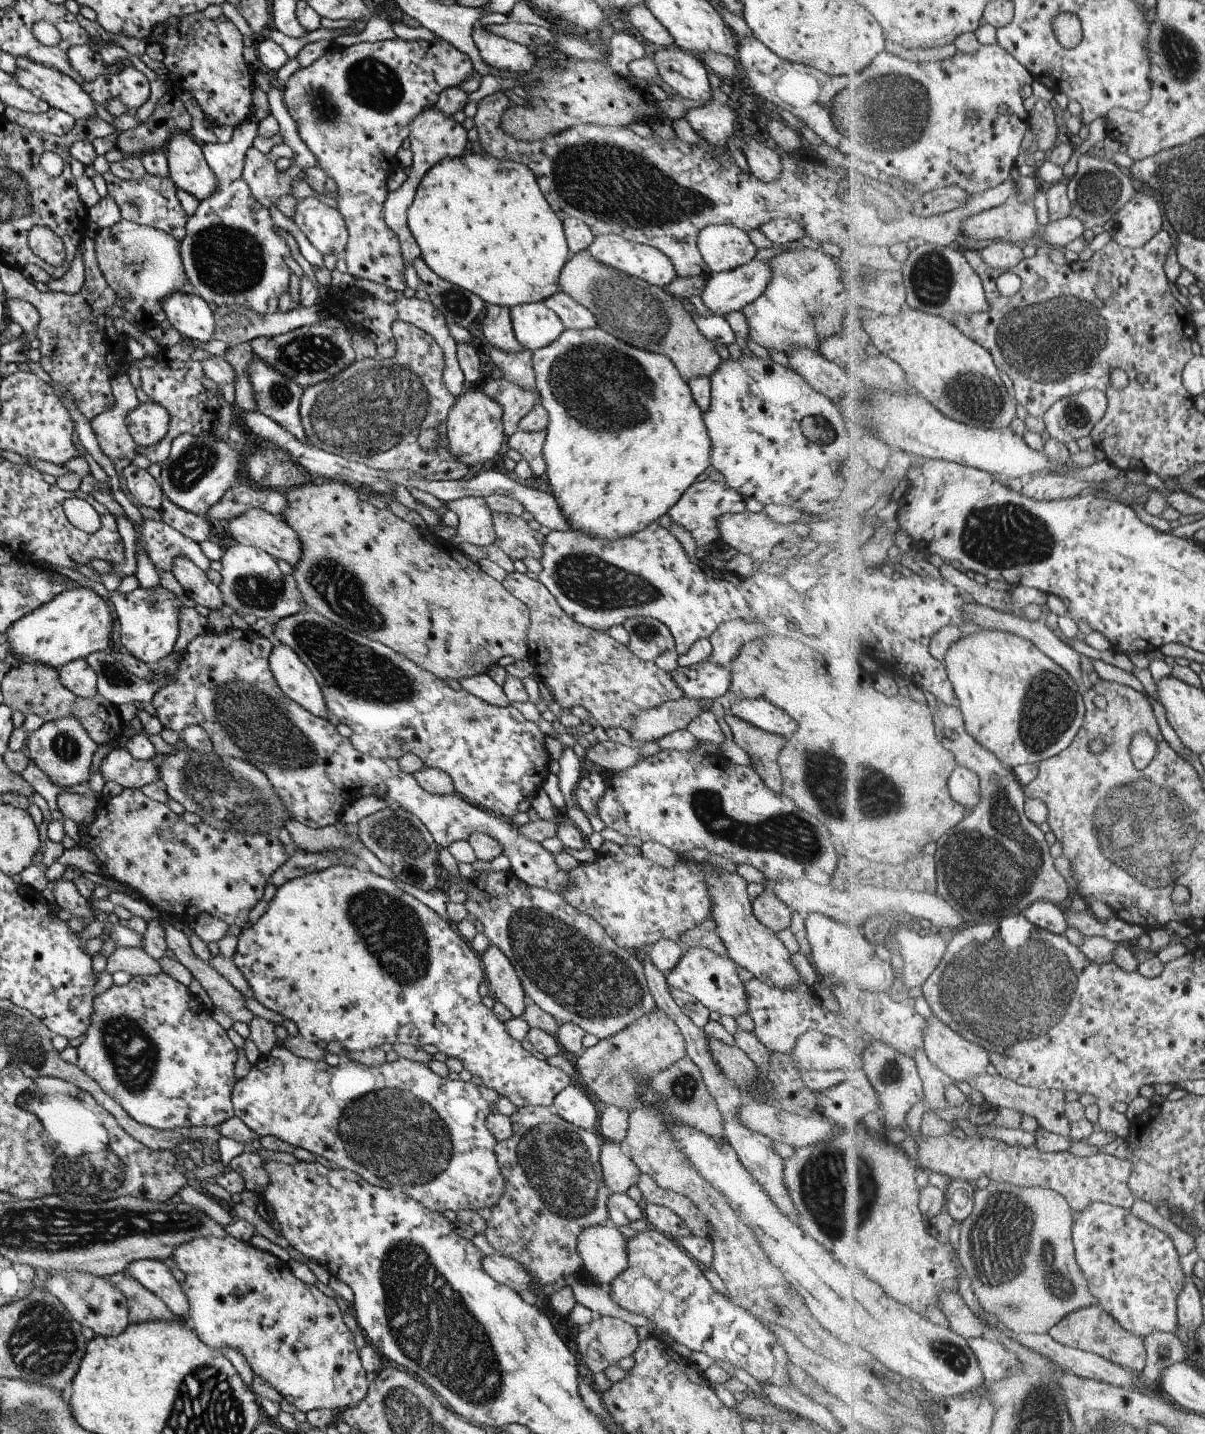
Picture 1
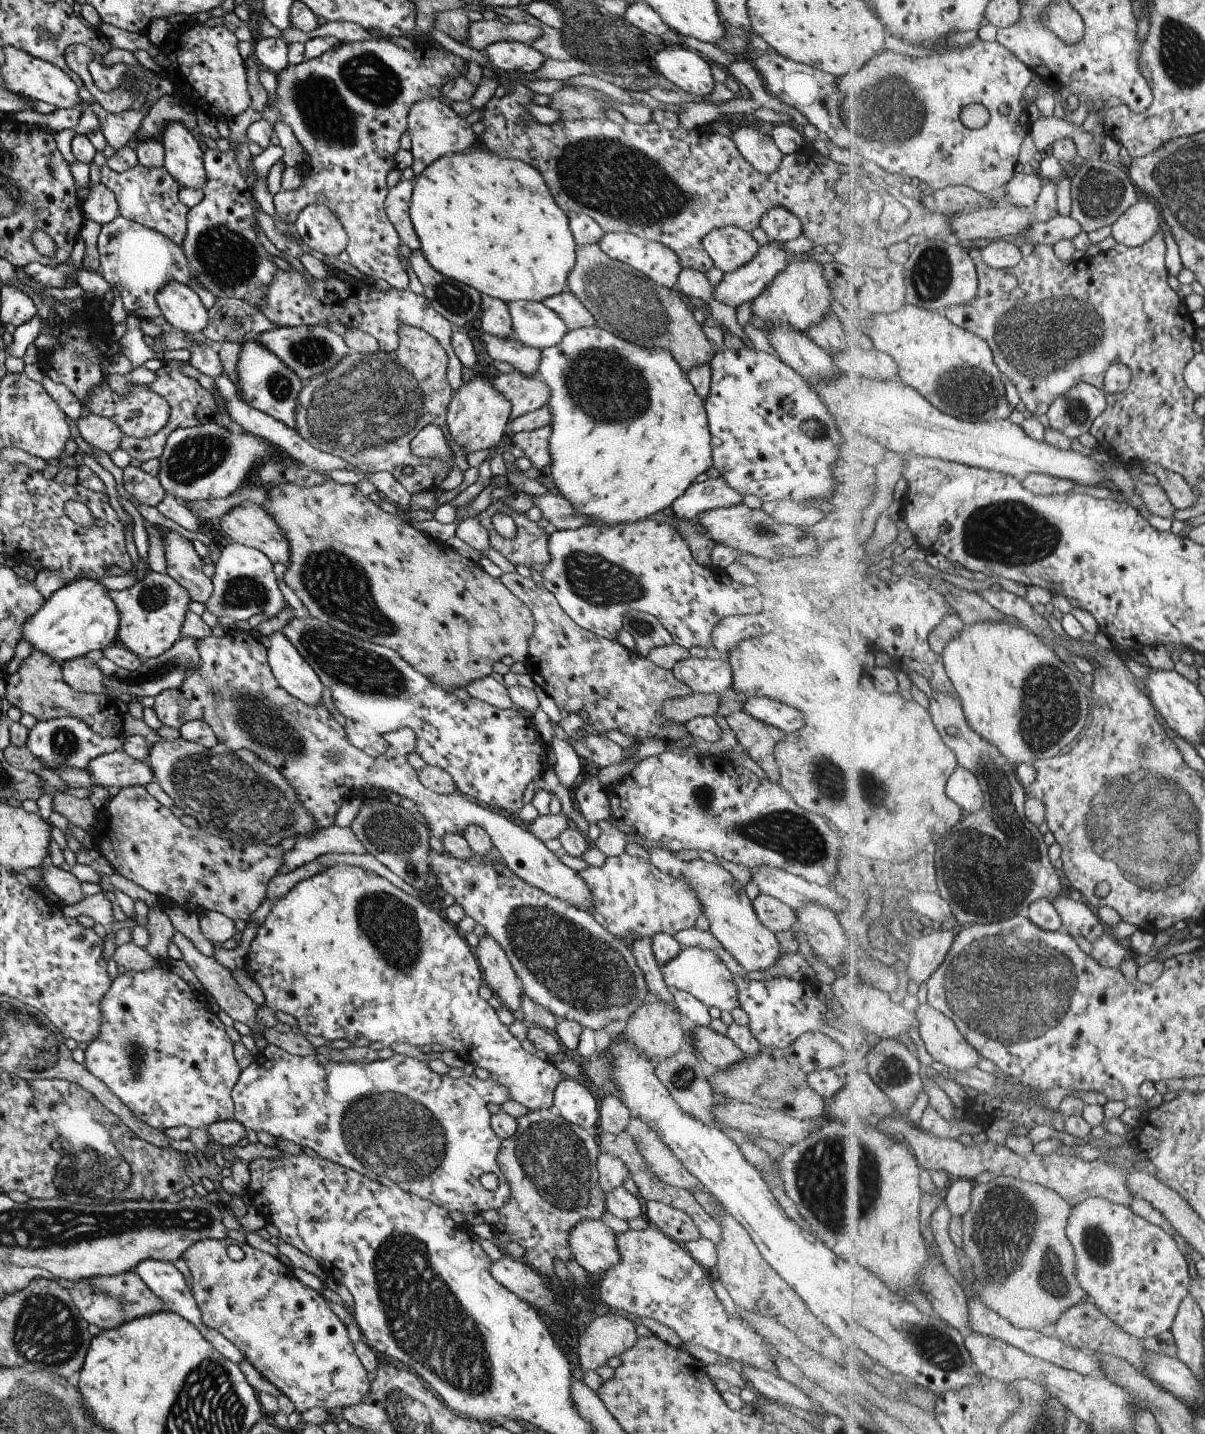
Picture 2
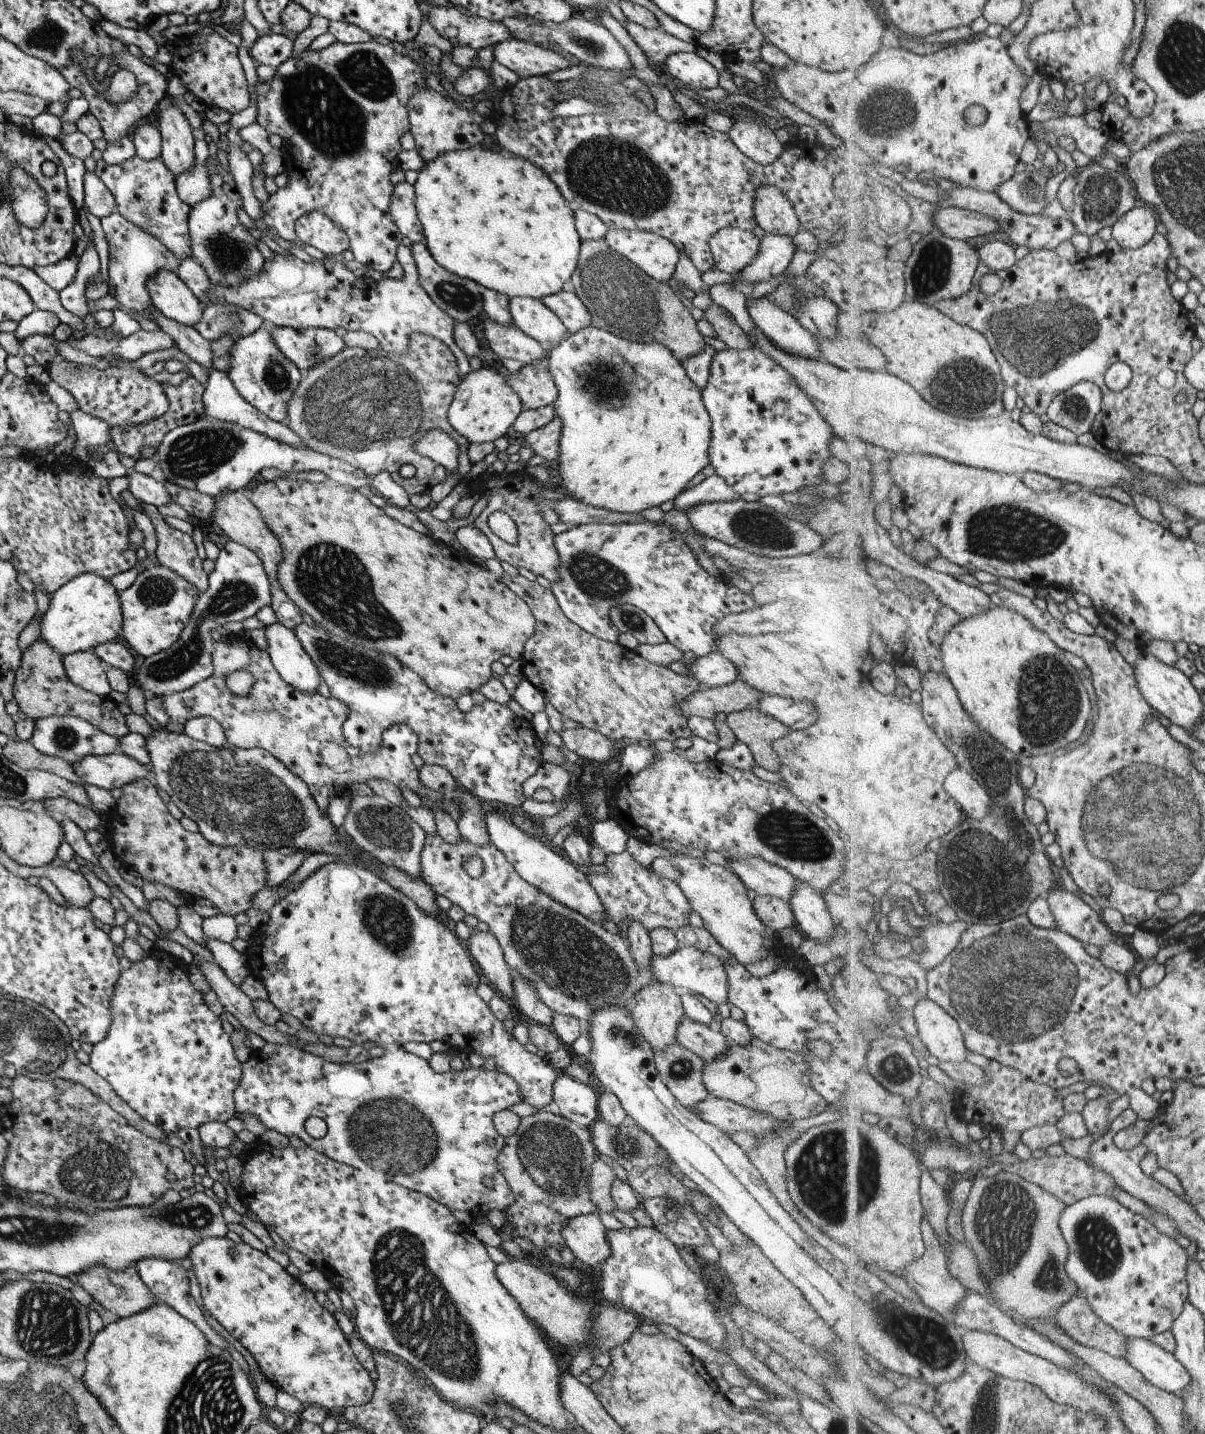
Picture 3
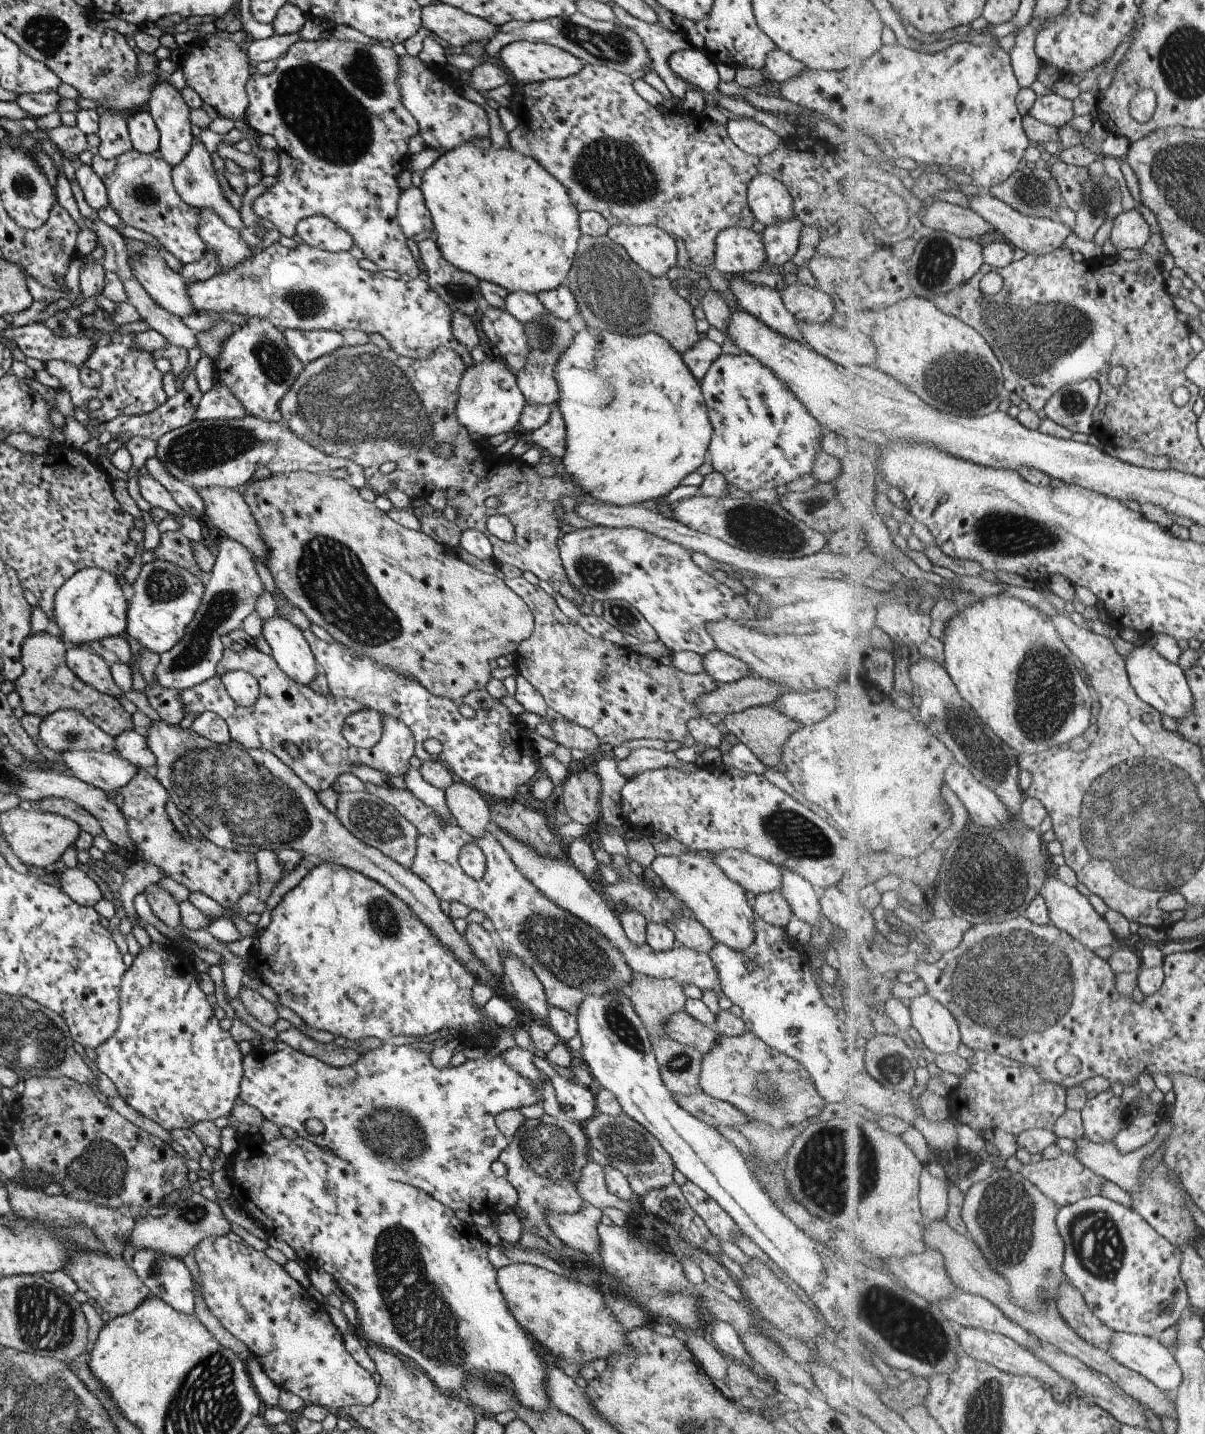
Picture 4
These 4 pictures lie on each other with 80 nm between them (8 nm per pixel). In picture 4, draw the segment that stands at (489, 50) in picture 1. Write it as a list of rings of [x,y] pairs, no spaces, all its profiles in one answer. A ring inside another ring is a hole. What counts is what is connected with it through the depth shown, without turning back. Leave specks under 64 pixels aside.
[[[514,42],[501,48],[498,56],[514,83],[521,85],[574,77],[584,65],[562,48],[547,43]]]

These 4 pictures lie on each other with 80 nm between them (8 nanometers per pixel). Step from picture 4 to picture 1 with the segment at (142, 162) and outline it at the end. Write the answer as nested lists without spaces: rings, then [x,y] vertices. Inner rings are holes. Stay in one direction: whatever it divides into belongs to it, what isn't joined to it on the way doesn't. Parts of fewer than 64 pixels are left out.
[[[106,171],[102,174],[106,192],[115,201],[120,212],[120,218],[126,221],[147,225],[170,234],[177,242],[185,236],[187,214],[181,208],[176,197],[176,186],[167,177],[158,177],[145,173],[137,180],[121,180]]]

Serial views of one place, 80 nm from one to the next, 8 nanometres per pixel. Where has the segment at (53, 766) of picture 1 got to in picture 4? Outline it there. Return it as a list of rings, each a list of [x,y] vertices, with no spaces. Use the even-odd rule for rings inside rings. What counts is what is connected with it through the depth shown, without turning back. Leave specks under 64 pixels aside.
[[[59,709],[44,716],[38,726],[38,736],[47,748],[60,754],[73,749],[111,753],[114,745],[112,736],[105,734],[75,709]]]

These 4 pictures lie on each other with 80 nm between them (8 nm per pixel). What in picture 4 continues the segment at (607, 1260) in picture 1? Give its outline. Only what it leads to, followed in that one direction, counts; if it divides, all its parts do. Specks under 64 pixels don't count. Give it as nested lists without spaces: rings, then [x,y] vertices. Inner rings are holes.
[[[592,1205],[583,1206],[576,1213],[549,1211],[544,1214],[545,1224],[564,1245],[579,1250],[585,1256],[597,1256],[599,1237],[596,1224],[599,1223],[601,1210]]]

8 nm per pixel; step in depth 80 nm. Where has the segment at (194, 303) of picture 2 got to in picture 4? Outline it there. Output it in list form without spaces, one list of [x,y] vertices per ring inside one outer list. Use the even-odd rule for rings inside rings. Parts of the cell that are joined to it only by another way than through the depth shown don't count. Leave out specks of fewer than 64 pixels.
[[[155,250],[143,251],[132,260],[133,276],[145,292],[163,308],[179,318],[195,312],[188,302],[185,283],[173,272]]]

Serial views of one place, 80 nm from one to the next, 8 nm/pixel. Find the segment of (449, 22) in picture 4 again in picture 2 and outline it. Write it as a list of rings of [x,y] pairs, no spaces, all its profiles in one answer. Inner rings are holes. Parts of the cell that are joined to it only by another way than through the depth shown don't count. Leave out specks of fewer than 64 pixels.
[[[485,16],[481,20],[469,20],[464,44],[484,52],[491,43],[497,41],[517,41],[518,43],[531,44],[541,36],[541,29],[526,23],[505,24],[499,19]]]

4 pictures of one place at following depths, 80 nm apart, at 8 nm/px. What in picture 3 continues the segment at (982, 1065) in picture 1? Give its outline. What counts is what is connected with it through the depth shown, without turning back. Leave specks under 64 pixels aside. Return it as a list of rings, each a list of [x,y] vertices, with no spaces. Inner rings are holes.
[[[925,996],[914,1008],[918,1036],[934,1061],[963,1062],[969,1054],[958,1020],[938,1002]]]

